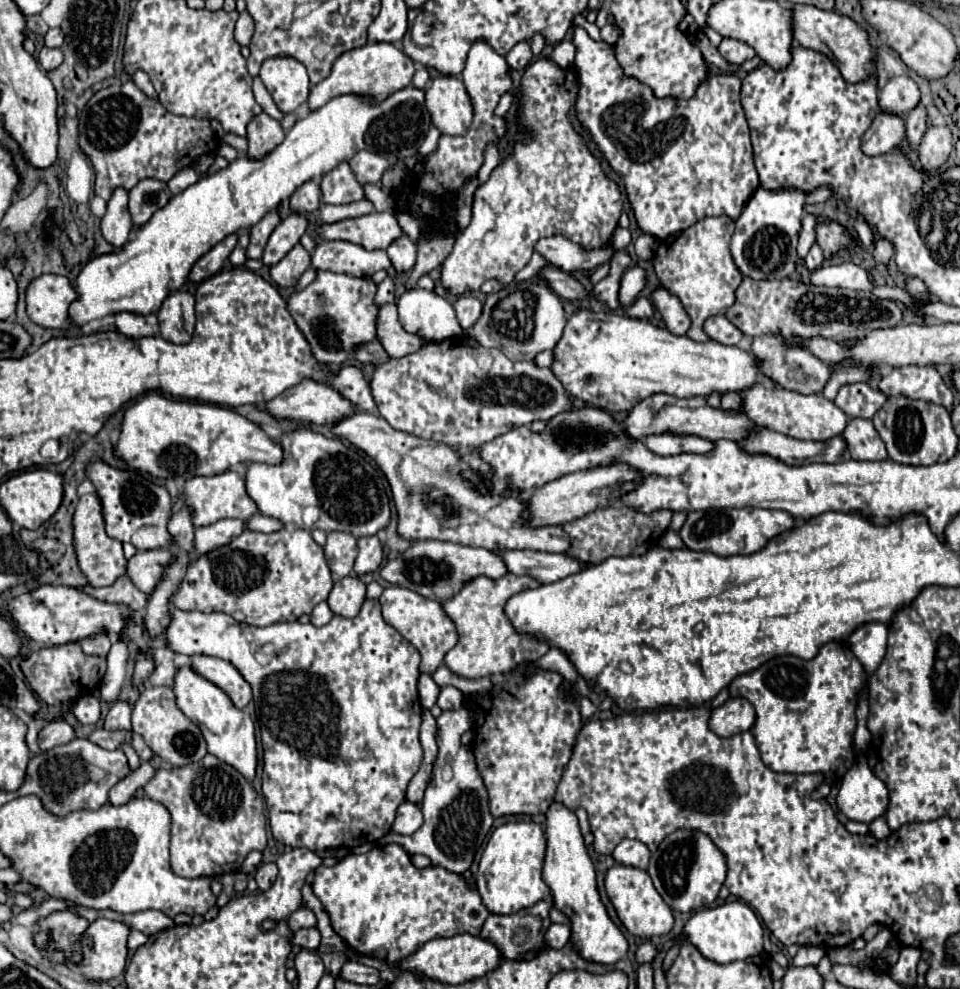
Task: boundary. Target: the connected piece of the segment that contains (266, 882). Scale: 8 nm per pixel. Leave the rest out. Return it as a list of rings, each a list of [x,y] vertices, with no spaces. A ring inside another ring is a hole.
[[[261,863],[257,867],[255,881],[257,881],[257,885],[259,885],[261,891],[267,891],[273,885],[275,877],[277,877],[277,865],[275,863]]]

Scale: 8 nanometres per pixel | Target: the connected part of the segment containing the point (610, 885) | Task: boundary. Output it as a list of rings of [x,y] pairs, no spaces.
[[[613,865],[607,871],[607,877],[605,877],[605,891],[607,891],[621,923],[633,935],[637,935],[641,939],[653,939],[653,937],[667,935],[671,931],[671,927],[675,923],[673,909],[657,893],[657,889],[653,887],[653,881],[651,881],[647,871],[627,867],[627,865]]]

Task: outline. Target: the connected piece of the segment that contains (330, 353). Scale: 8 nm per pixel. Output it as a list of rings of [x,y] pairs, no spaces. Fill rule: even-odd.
[[[319,271],[317,279],[311,285],[307,285],[303,291],[293,293],[287,299],[287,309],[291,317],[295,319],[297,327],[303,331],[305,339],[313,349],[313,355],[321,363],[329,365],[347,363],[355,357],[353,355],[355,345],[377,337],[375,317],[379,307],[373,301],[375,291],[377,285],[367,277],[357,279],[341,273]]]

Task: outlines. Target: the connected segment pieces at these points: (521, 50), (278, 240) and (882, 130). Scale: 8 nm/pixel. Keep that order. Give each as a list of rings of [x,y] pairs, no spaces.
[[[519,41],[507,55],[505,55],[505,61],[509,63],[511,69],[517,69],[517,71],[523,71],[533,59],[533,53],[531,53],[531,47],[527,41]]]
[[[291,213],[289,217],[285,217],[275,227],[275,231],[271,233],[261,261],[265,265],[269,265],[269,267],[279,263],[299,243],[299,239],[305,233],[305,229],[307,229],[307,219],[305,217],[301,217],[297,213]]]
[[[879,111],[873,125],[861,139],[861,149],[865,155],[883,155],[897,147],[905,137],[905,119],[895,113]]]

